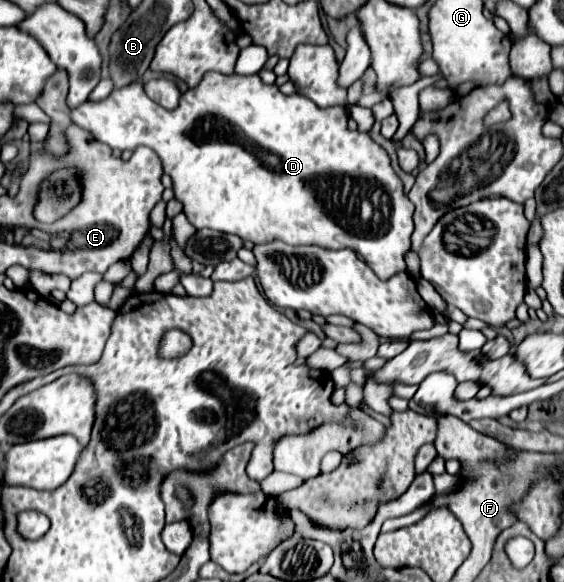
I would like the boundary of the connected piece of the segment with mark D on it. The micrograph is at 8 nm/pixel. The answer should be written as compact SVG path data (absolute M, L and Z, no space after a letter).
M208 72L202 82L196 88L190 88L188 92L184 92L180 96L180 106L176 110L166 110L158 104L154 104L154 100L150 100L144 92L144 84L130 84L122 90L114 90L108 98L100 100L100 102L86 102L78 108L74 108L70 112L72 124L90 130L100 142L108 144L110 148L118 148L118 150L136 150L138 146L148 146L152 148L160 160L162 160L162 168L166 174L170 174L172 178L172 190L174 190L174 198L178 202L182 202L184 206L184 214L190 220L190 224L200 230L200 228L212 228L218 232L226 232L226 234L236 234L242 240L250 240L254 244L266 244L270 240L282 240L290 246L302 246L302 244L314 244L314 246L322 246L322 248L330 248L330 250L340 250L340 248L350 248L358 254L360 260L364 260L374 274L380 280L388 280L390 276L406 270L406 262L404 256L410 250L410 234L414 230L414 222L412 222L412 214L414 214L414 204L406 198L404 190L402 190L402 180L396 176L396 172L392 170L390 158L386 154L386 150L376 144L368 134L362 132L350 132L346 122L348 122L348 114L344 106L332 106L332 108L318 108L310 98L300 96L300 94L292 94L292 96L284 96L276 84L268 86L260 80L258 74L254 76L240 76L238 74L238 82L234 76L224 76L224 84L222 84L222 76L218 72Z

